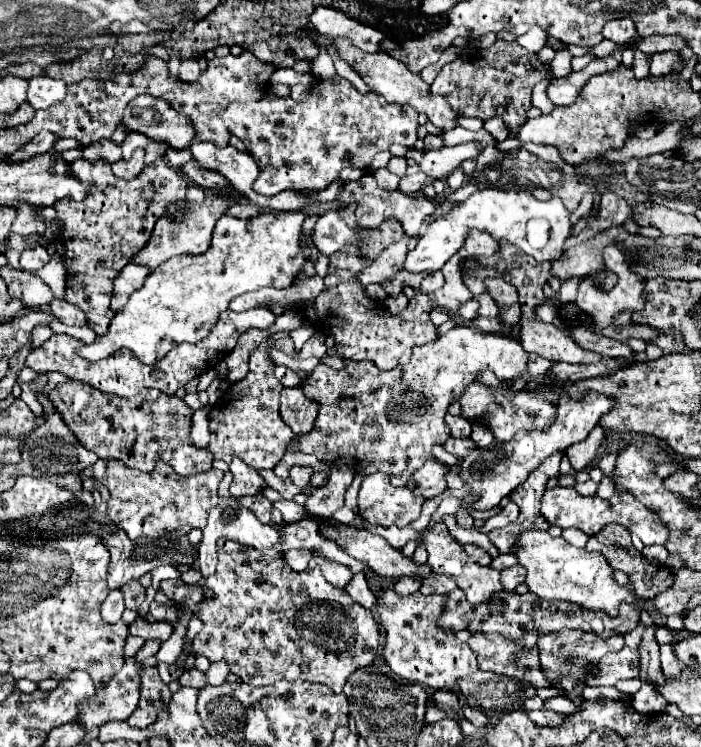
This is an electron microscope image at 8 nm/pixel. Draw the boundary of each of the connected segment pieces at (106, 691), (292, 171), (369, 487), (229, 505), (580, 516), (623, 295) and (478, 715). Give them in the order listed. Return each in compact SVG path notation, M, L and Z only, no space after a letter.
M128 658L106 688L98 690L92 698L86 698L80 704L76 722L80 722L86 730L92 730L112 720L128 720L138 708L138 692L140 678L136 672L136 662L134 658Z
M336 76L334 80L316 80L310 86L308 98L302 102L294 102L292 98L278 98L274 94L264 96L258 102L234 102L224 110L224 124L230 134L238 136L246 150L254 156L254 162L260 168L260 174L254 182L254 190L264 196L274 196L282 190L324 190L334 180L342 168L360 168L368 170L374 154L382 150L390 150L392 144L414 146L418 140L418 112L414 108L406 108L402 104L388 104L380 100L378 94L370 92L362 96L354 90L354 86Z
M374 474L362 480L358 492L358 512L364 520L384 528L396 524L400 528L418 520L422 496L412 494L408 488L394 488L388 476Z
M220 498L220 504L216 508L212 508L208 524L204 528L204 538L200 542L200 572L203 578L207 578L215 573L218 563L218 550L216 550L216 542L218 538L228 538L228 540L236 540L244 546L252 546L256 550L270 550L276 548L276 544L282 542L282 530L274 524L262 524L250 510L238 506L236 498Z
M556 486L556 488L544 492L540 512L550 524L560 526L560 528L578 528L578 530L586 532L588 536L596 534L606 524L616 522L616 524L622 524L632 534L636 534L644 544L664 544L664 540L666 540L666 524L662 524L662 520L658 520L658 516L654 516L646 506L642 506L638 500L634 500L626 492L620 492L608 500L602 500L598 496L580 496L574 488Z
M618 244L618 246L608 246L608 248L604 250L604 262L606 262L606 268L612 270L612 272L616 272L618 278L620 278L618 284L614 286L614 290L604 292L604 290L600 290L600 288L596 286L594 278L588 278L588 280L586 280L586 290L578 290L578 298L576 298L576 304L578 304L584 312L588 312L588 314L594 318L594 324L596 324L598 328L610 326L612 318L614 318L618 312L622 312L622 310L638 312L638 310L644 308L644 296L642 296L644 278L640 278L638 274L634 274L634 272L630 270L630 266L624 262L624 248L622 248L622 244Z
M464 706L462 712L464 712L464 716L466 716L466 718L476 726L476 728L484 730L484 728L490 726L490 724L488 724L488 718L486 718L480 710L474 710L474 708L470 708L470 706Z

